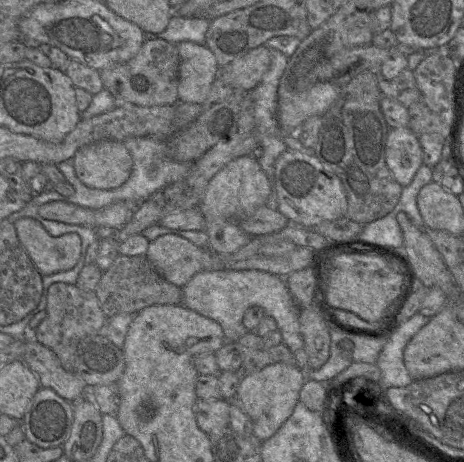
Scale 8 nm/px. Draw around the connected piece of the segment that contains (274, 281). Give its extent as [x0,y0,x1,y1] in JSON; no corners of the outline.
[182,270,304,353]

